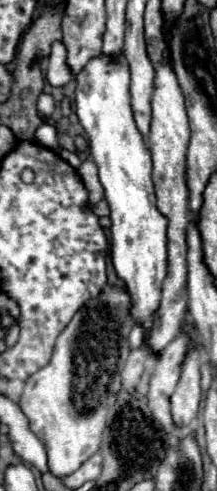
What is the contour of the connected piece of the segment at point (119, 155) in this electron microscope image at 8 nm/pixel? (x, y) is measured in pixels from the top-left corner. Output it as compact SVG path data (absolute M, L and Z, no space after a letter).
M97 55L93 57L77 75L75 89L75 111L89 139L89 153L93 163L99 169L99 181L105 189L105 199L111 207L111 261L117 275L123 279L127 291L133 299L133 315L143 323L145 329L151 327L151 317L159 307L161 299L161 283L167 273L167 217L157 209L157 199L151 181L151 153L145 145L143 135L135 125L135 117L131 111L129 97L129 69L125 55Z

